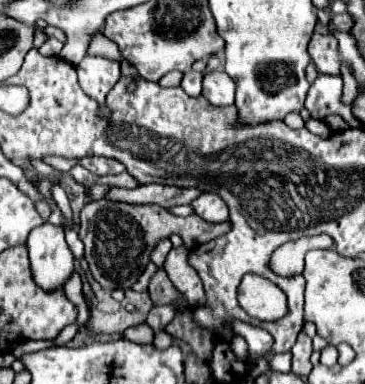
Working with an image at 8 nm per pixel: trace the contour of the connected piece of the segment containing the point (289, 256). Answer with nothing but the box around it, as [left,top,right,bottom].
[269,235,333,277]

